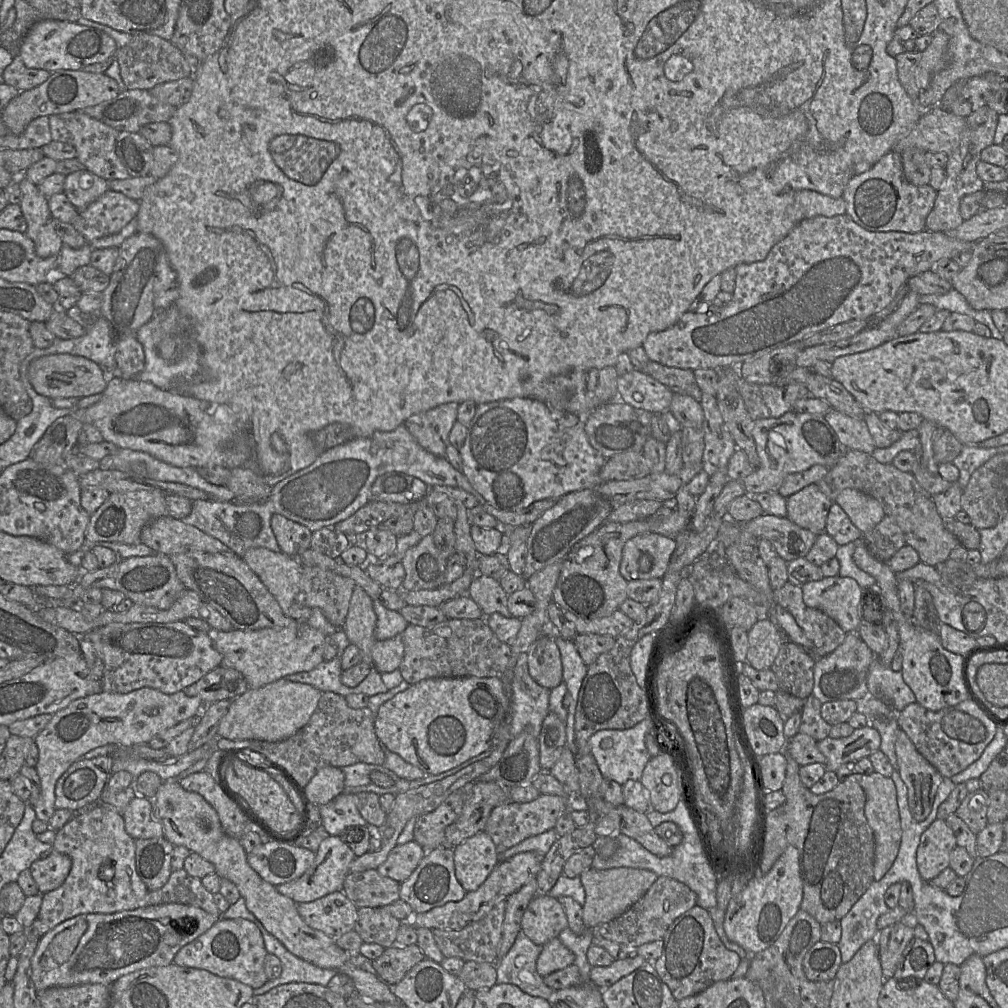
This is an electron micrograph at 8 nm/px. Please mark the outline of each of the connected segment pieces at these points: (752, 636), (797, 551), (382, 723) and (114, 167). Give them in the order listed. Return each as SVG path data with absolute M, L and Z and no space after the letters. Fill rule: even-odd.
M769 619L757 620L747 631L746 663L756 670L771 669L784 642L784 633Z
M762 514L744 524L744 529L757 539L766 539L777 555L786 562L805 558L817 535L793 523L788 517Z
M498 677L429 678L410 685L383 703L374 717L374 731L383 746L425 774L450 770L492 747L503 725L510 724L507 685Z
M74 111L49 116L52 140L70 144L76 149L76 158L85 169L108 180L131 177L116 154L116 139L119 131L96 120L83 111Z

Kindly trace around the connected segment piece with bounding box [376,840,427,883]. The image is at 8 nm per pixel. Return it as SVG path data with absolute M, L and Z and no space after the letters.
M414 840L396 845L390 851L387 859L376 870L380 875L402 883L413 873L426 852Z

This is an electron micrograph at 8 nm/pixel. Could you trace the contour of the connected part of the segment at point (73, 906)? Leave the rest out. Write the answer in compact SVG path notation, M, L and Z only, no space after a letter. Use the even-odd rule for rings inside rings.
M97 803L90 809L75 813L73 818L56 832L52 847L53 850L68 855L72 866L59 888L43 894L40 911L32 924L33 932L40 937L63 921L81 914L110 914L147 906L146 894L149 890L135 869L135 839L126 832L124 819L114 808Z

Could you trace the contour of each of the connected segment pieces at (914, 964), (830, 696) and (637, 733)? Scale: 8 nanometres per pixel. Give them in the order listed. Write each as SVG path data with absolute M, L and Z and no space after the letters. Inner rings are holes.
M914 938L905 949L894 978L900 982L922 980L935 961L934 948L931 943Z
M846 633L845 640L830 654L815 659L812 695L826 703L836 700L858 700L868 696L867 673L875 655L855 633Z
M647 717L631 728L599 730L590 737L590 751L603 779L614 780L621 786L628 780L640 780L643 769L651 758L645 744L645 736L649 731L650 721Z

